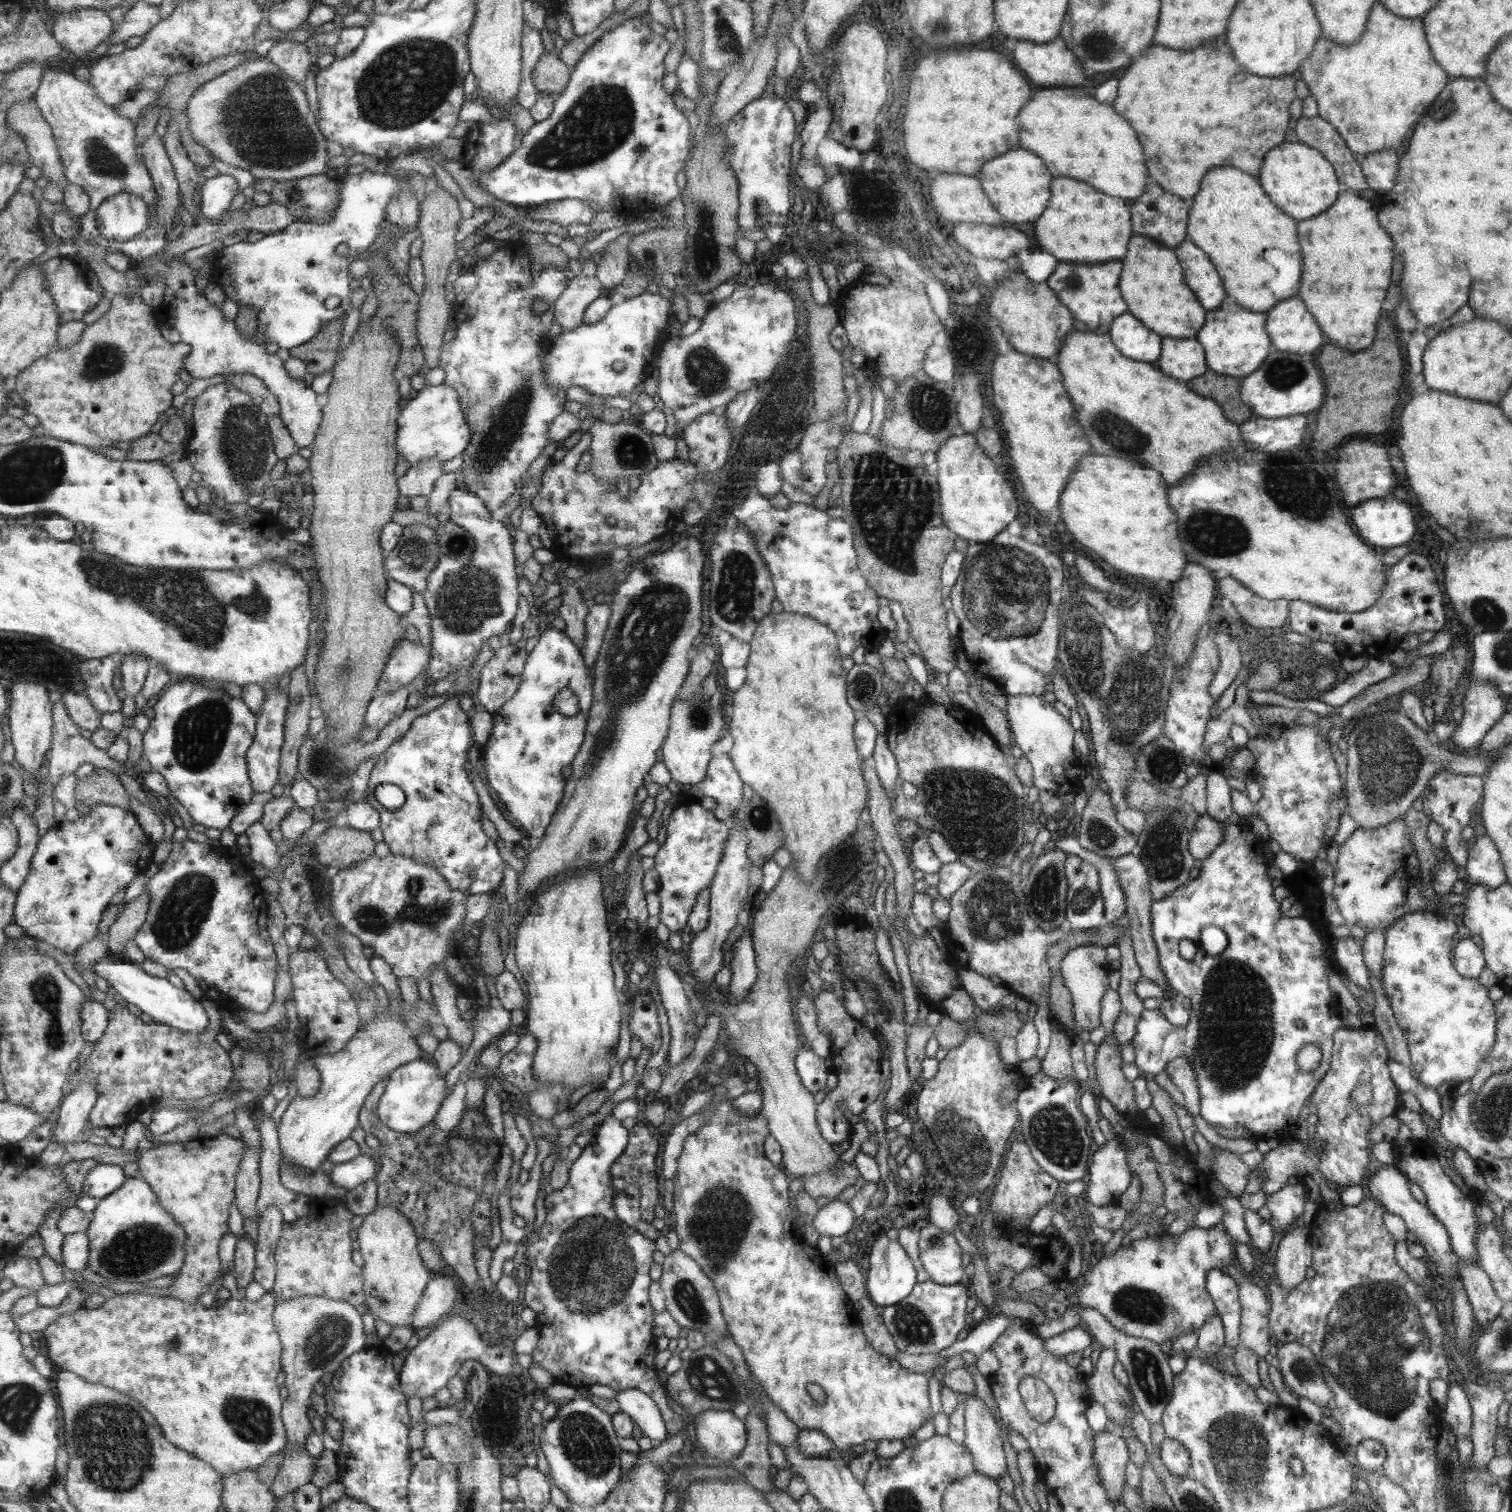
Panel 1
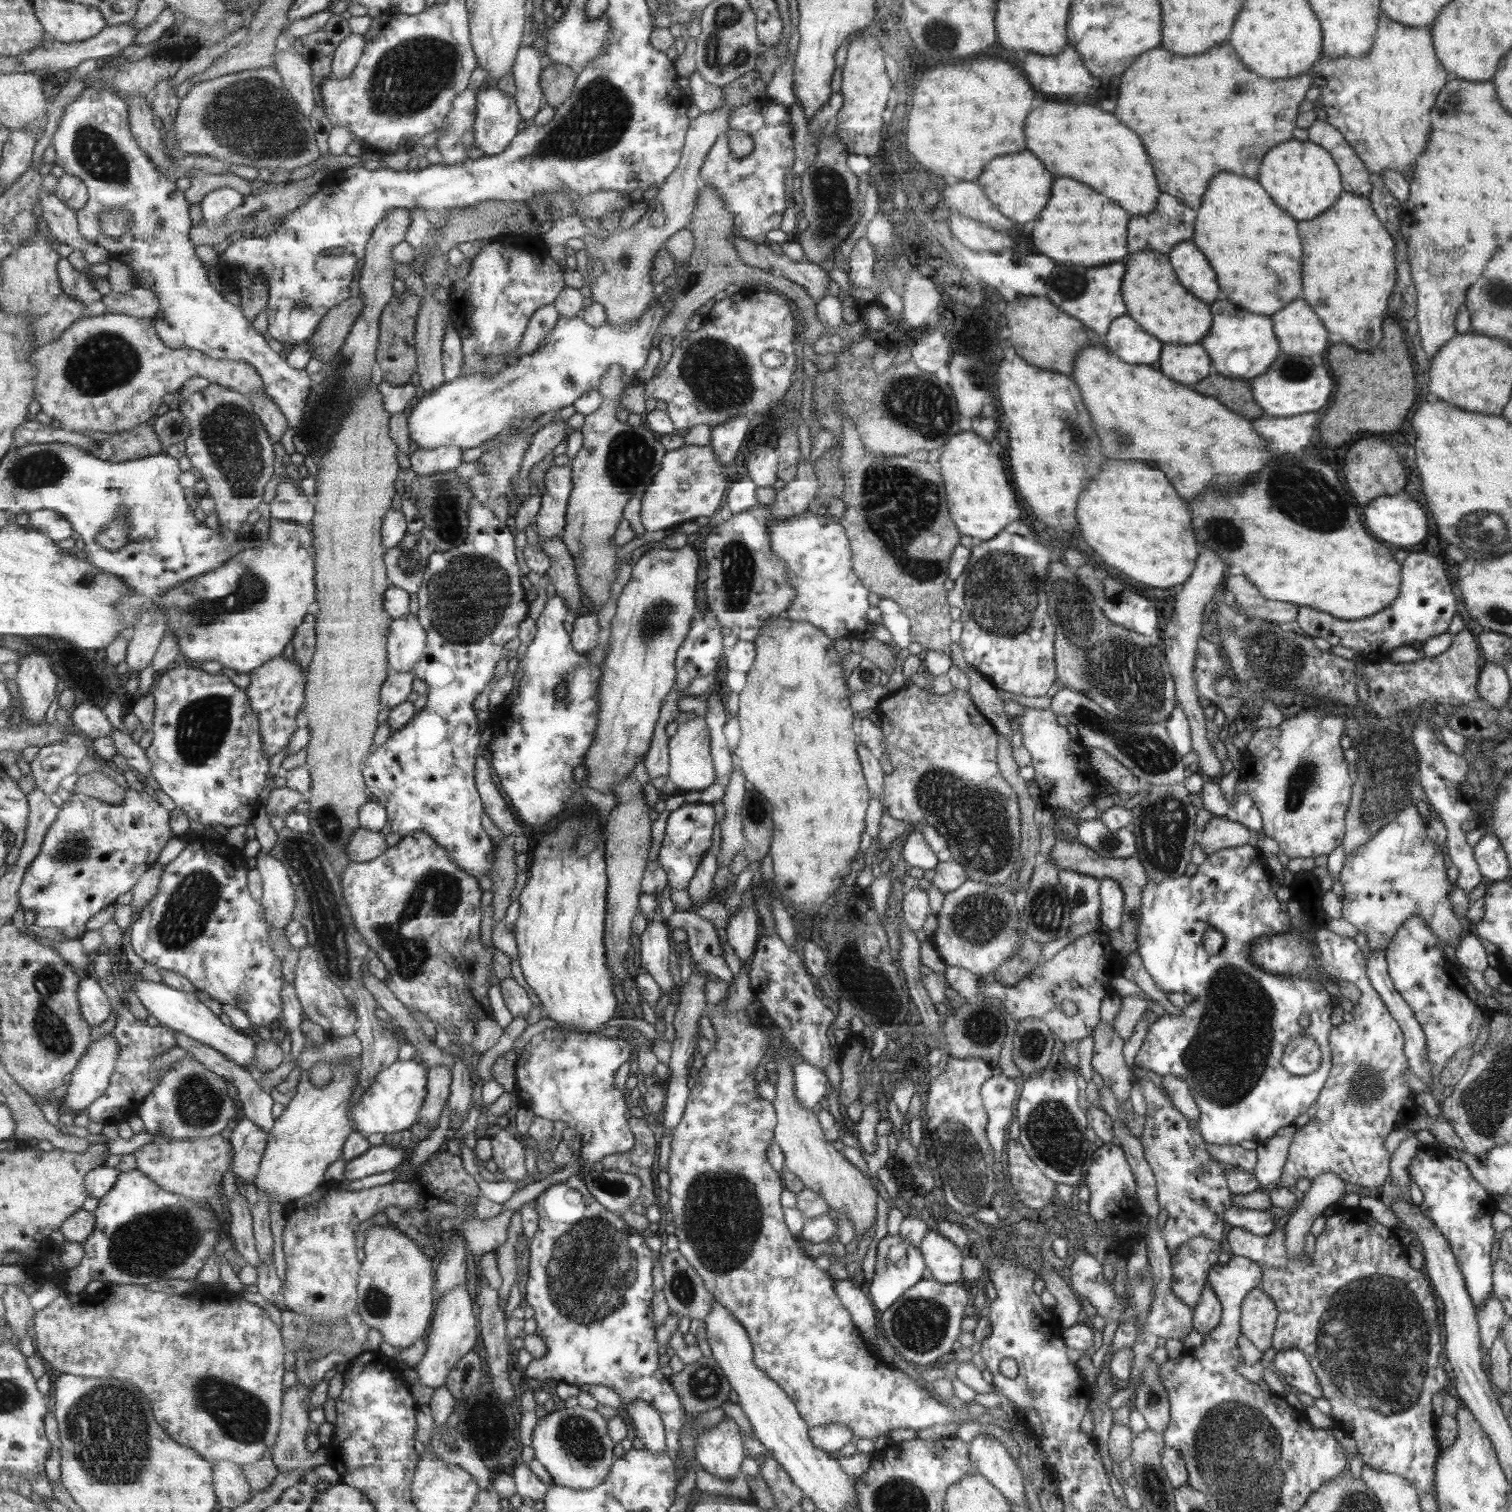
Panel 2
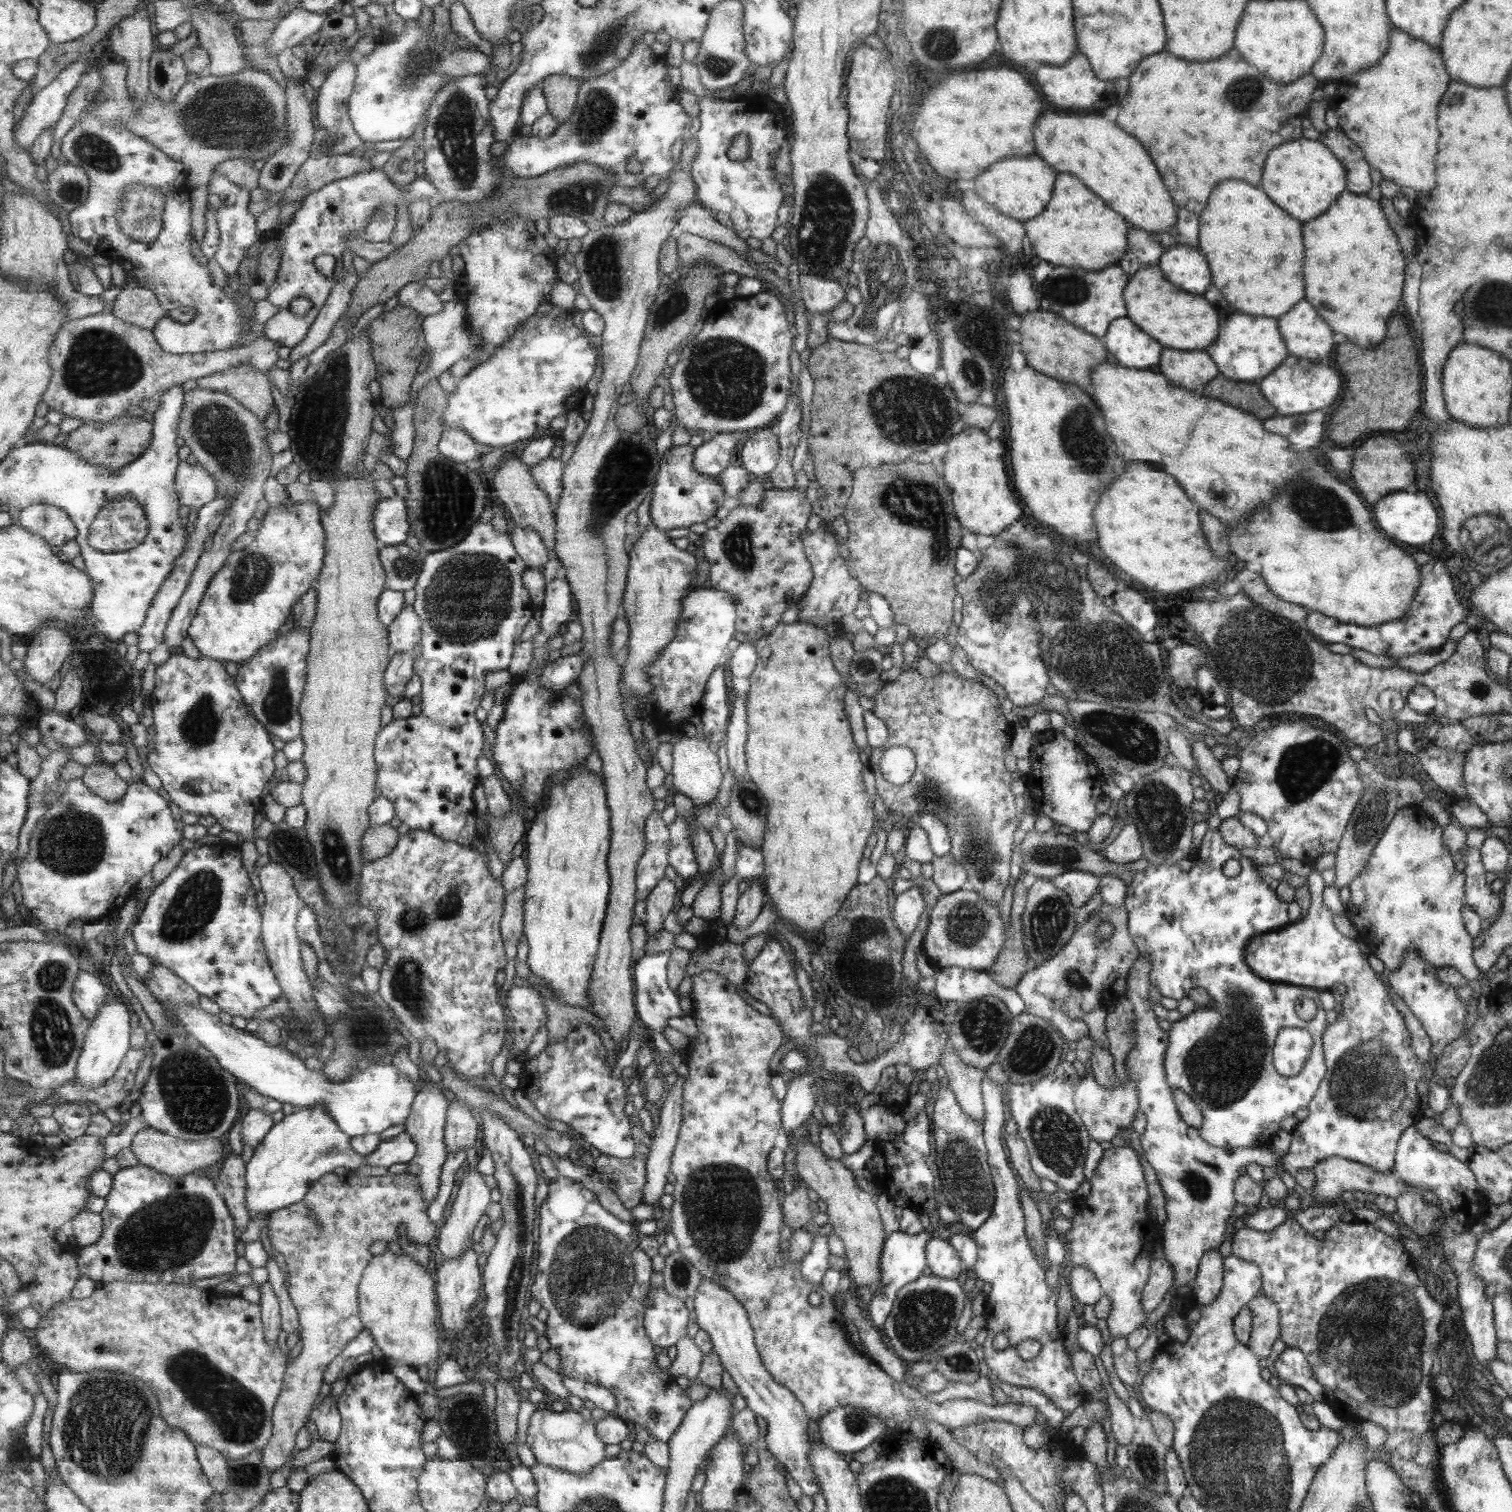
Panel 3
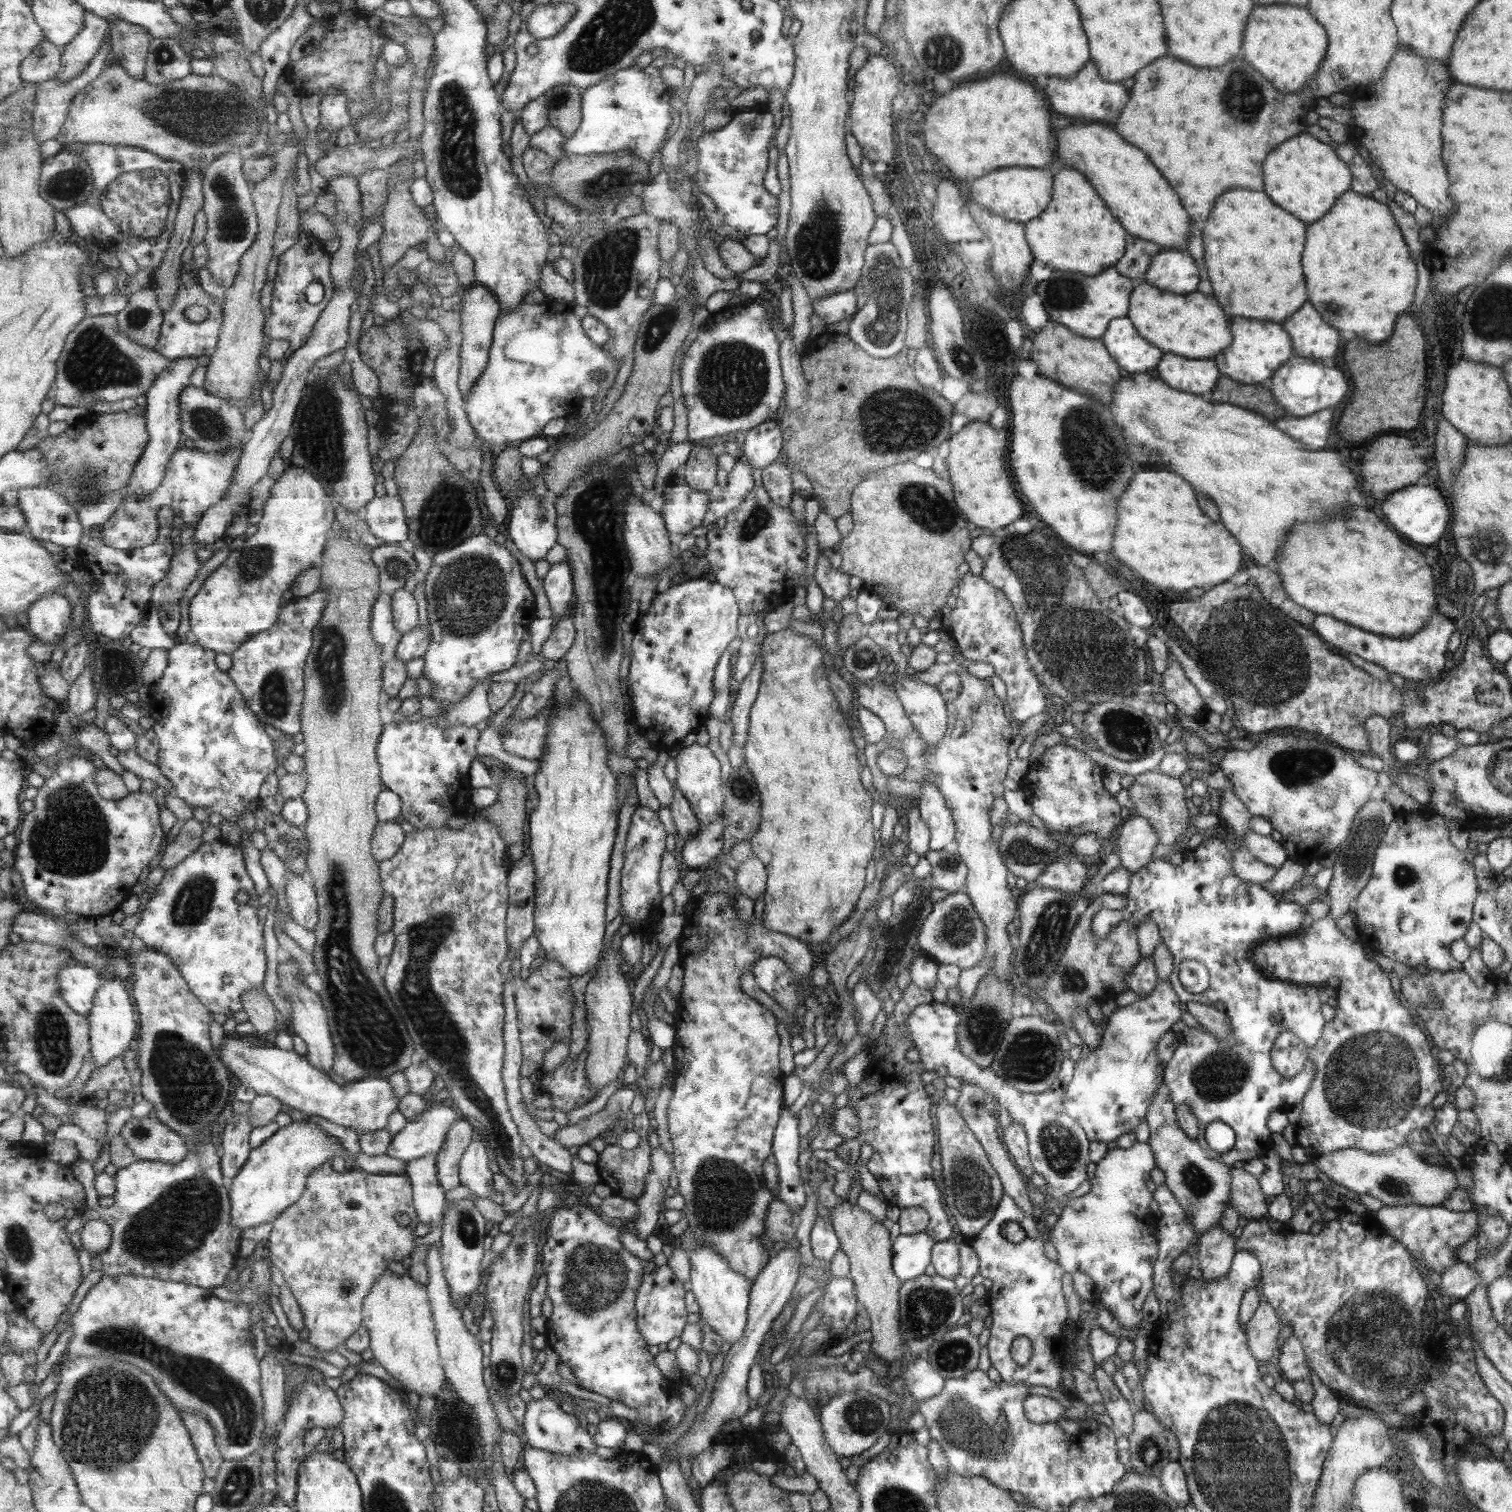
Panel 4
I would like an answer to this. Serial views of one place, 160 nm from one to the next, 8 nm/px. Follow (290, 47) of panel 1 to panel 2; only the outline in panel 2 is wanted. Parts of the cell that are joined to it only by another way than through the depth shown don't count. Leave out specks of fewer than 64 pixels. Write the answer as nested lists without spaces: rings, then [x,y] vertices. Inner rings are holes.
[[[295,47],[275,51],[274,61],[275,67],[284,78],[291,96],[297,102],[299,110],[309,118],[317,104],[315,86],[313,86],[315,75],[313,74],[313,68],[311,68],[311,61],[296,51]]]

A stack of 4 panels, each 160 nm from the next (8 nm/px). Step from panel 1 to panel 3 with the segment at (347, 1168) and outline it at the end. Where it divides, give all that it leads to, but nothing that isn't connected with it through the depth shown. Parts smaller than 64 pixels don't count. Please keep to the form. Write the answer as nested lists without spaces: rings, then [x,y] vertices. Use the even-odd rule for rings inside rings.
[[[404,1132],[395,1138],[381,1141],[378,1149],[365,1157],[365,1160],[371,1166],[390,1169],[394,1164],[411,1162],[417,1151],[418,1145],[414,1144],[414,1137]]]

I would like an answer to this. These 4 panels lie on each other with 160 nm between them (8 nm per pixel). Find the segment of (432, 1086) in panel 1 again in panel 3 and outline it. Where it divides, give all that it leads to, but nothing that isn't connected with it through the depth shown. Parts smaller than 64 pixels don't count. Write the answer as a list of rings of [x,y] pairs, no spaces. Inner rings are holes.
[[[178,1006],[177,1017],[190,1036],[213,1052],[222,1069],[234,1074],[239,1082],[254,1088],[263,1096],[289,1103],[293,1108],[324,1104],[343,1132],[350,1137],[380,1135],[392,1126],[403,1126],[410,1119],[418,1091],[411,1078],[393,1064],[373,1064],[359,1074],[335,1083],[323,1071],[309,1070],[292,1050],[267,1044],[266,1040],[253,1032],[227,1025],[221,1022],[218,1015],[205,1012],[201,1006]]]

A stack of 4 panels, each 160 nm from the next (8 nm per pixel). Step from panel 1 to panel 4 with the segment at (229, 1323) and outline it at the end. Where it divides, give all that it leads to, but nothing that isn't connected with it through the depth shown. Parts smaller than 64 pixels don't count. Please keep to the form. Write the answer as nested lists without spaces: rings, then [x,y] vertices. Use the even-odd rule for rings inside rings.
[[[135,1275],[103,1276],[87,1292],[79,1305],[78,1311],[71,1318],[72,1337],[70,1344],[67,1346],[66,1353],[70,1357],[86,1356],[89,1358],[91,1356],[93,1358],[113,1358],[113,1360],[131,1362],[137,1368],[143,1368],[143,1372],[155,1376],[155,1382],[159,1384],[159,1388],[163,1388],[163,1392],[167,1392],[167,1396],[171,1396],[171,1402],[175,1404],[175,1408],[179,1410],[181,1415],[183,1412],[195,1412],[211,1422],[211,1427],[215,1429],[216,1442],[224,1456],[224,1461],[243,1460],[247,1459],[247,1456],[250,1454],[264,1450],[263,1440],[266,1439],[267,1429],[267,1419],[265,1419],[266,1401],[262,1398],[262,1365],[257,1360],[255,1346],[250,1341],[250,1338],[247,1337],[253,1313],[254,1306],[249,1303],[221,1300],[221,1298],[217,1298],[217,1296],[211,1293],[211,1289],[201,1288],[184,1282],[173,1282]]]

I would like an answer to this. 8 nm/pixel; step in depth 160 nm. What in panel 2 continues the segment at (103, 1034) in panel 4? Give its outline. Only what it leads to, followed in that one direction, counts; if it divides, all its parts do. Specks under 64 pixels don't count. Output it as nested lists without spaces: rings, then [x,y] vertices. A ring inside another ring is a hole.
[[[110,1033],[92,1043],[71,1074],[64,1104],[72,1112],[87,1112],[88,1108],[110,1087],[111,1077],[119,1064],[120,1046]]]

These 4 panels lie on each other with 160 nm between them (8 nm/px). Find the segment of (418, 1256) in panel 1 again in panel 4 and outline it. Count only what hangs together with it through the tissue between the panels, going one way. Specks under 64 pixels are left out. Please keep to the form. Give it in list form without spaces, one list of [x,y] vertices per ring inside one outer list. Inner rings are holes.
[[[387,1269],[371,1287],[363,1305],[363,1325],[370,1330],[372,1343],[370,1349],[387,1372],[399,1383],[414,1393],[437,1397],[442,1386],[447,1382],[446,1372],[442,1365],[438,1328],[435,1326],[434,1312],[428,1287],[415,1282],[408,1273],[402,1275]]]

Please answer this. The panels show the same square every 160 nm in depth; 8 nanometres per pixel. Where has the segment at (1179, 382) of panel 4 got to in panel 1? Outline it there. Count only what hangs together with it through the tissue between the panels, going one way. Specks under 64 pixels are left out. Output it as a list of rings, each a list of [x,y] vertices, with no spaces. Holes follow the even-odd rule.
[[[1162,338],[1161,354],[1157,359],[1161,371],[1180,382],[1193,379],[1207,371],[1206,362],[1203,360],[1205,349],[1195,340]]]

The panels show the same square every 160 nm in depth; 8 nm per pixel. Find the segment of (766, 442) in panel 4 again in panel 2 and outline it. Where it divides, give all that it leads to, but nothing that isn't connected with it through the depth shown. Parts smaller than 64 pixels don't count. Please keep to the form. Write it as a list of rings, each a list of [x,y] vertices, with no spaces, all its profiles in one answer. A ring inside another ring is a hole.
[[[769,446],[755,447],[753,456],[746,463],[746,469],[748,478],[751,478],[756,488],[773,487],[773,483],[777,481],[777,462],[778,455],[774,449]]]

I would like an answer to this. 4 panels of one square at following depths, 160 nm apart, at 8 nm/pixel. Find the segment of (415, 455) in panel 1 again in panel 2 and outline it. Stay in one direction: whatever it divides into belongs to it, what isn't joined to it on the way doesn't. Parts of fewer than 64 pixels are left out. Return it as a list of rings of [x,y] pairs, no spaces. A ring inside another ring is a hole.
[[[655,301],[628,325],[607,322],[594,327],[589,326],[582,315],[560,317],[555,330],[541,343],[537,352],[521,357],[517,363],[493,376],[460,376],[442,384],[434,393],[421,397],[408,420],[411,439],[424,450],[453,446],[464,451],[480,447],[527,417],[540,417],[551,410],[559,412],[565,406],[574,405],[587,392],[599,390],[614,364],[622,366],[622,381],[626,386],[640,384],[635,372],[645,364],[651,340],[663,315],[662,303]]]

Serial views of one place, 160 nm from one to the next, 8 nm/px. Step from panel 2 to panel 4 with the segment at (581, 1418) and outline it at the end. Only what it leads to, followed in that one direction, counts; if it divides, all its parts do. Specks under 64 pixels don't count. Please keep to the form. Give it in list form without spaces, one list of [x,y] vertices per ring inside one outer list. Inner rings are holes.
[[[549,1398],[531,1400],[526,1406],[524,1415],[524,1431],[528,1438],[528,1445],[539,1450],[554,1452],[555,1454],[583,1454],[596,1452],[598,1445],[594,1436],[591,1436],[579,1423],[579,1418],[561,1410],[559,1404]]]

